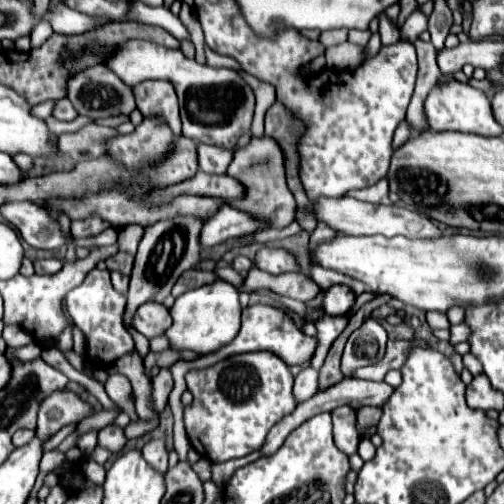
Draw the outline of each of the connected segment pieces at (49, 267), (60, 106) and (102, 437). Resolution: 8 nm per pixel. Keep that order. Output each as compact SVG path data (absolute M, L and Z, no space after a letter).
M45 258L45 260L35 260L35 272L37 274L55 274L57 270L61 270L63 262L57 258Z
M63 98L63 100L57 102L57 106L55 106L55 110L53 110L53 116L55 116L57 120L71 122L71 120L77 118L77 110L73 108L73 104L71 104L67 98Z
M109 424L99 430L99 444L109 448L111 452L119 452L125 446L125 442L127 442L127 438L125 438L125 432L121 426Z

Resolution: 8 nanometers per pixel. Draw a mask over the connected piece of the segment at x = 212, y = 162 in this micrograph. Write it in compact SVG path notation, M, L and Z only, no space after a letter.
M197 144L197 156L199 156L199 168L203 172L215 172L215 174L225 174L233 152L231 150L221 150L217 146L209 144Z

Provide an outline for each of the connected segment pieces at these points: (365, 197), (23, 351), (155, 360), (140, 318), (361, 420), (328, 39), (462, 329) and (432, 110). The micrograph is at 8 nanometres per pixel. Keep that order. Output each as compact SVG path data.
M387 178L379 180L377 184L373 184L373 186L369 186L369 188L353 190L353 192L349 192L349 196L357 198L357 200L361 200L361 202L387 204L387 206L389 206L389 204L393 204L393 202L389 200L389 182L387 182Z
M31 342L31 344L23 346L23 348L13 350L13 354L15 354L17 358L21 358L21 360L33 360L33 358L37 358L37 356L41 354L41 348L39 348L35 342Z
M163 350L163 352L149 352L149 354L145 356L145 360L143 360L143 364L145 364L145 372L147 372L147 376L151 378L151 368L153 368L153 366L167 368L167 366L171 366L175 360L177 360L177 354L175 354L173 350Z
M145 302L133 314L131 324L145 338L155 338L155 336L161 336L171 326L171 316L169 316L169 310L163 304Z
M367 406L367 408L361 408L357 410L357 428L369 428L371 424L377 424L381 418L381 408L375 408L375 406Z
M339 28L339 30L329 30L329 32L321 32L321 38L319 42L327 48L327 46L335 46L335 44L341 44L347 40L347 30L345 28Z
M459 324L459 326L451 326L451 328L449 328L449 332L451 332L449 342L455 346L455 344L459 344L459 342L465 342L471 330L469 330L469 326L467 326L467 324Z
M449 80L449 84L445 84L445 88L433 88L433 92L429 94L429 100L425 100L425 114L427 114L427 122L431 126L431 130L437 132L471 132L471 134L479 134L479 136L501 136L503 128L501 124L497 124L497 120L491 114L491 102L485 96L485 92L457 82L457 80Z

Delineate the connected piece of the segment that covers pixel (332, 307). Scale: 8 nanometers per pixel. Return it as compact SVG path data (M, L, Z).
M337 284L337 286L323 290L323 310L325 310L325 314L331 314L331 316L347 314L349 308L353 306L353 302L355 302L355 296L353 296L349 286Z

